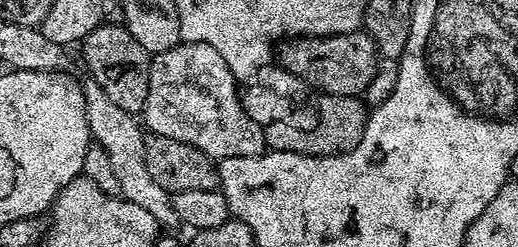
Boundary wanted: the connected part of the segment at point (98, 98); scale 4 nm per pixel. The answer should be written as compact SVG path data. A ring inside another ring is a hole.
M88 79L83 82L84 98L86 99L86 119L92 132L92 140L101 145L110 155L110 163L114 166L114 176L118 179L120 196L130 203L138 203L145 211L150 211L161 227L177 224L176 212L172 206L172 198L158 183L150 179L150 171L146 171L145 130L141 122L133 114L122 111L118 103L110 100L110 95L102 91L100 84Z

